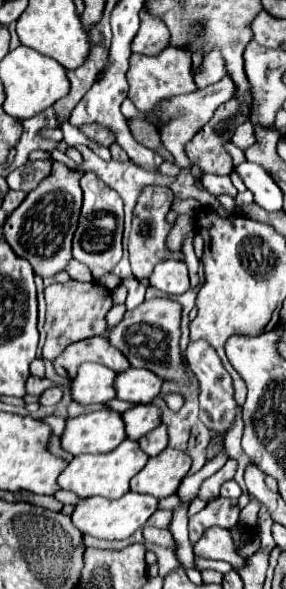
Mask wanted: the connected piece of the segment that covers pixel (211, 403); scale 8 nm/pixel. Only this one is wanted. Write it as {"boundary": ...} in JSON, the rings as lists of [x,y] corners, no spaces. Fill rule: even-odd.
{"boundary":[[[191,341],[185,349],[185,359],[189,363],[189,369],[195,373],[197,381],[199,381],[199,419],[211,429],[211,431],[227,431],[233,423],[235,417],[235,399],[233,399],[233,385],[231,385],[231,377],[225,371],[225,367],[221,365],[219,355],[215,353],[215,349],[211,349],[211,345],[207,345],[207,341]]]}

